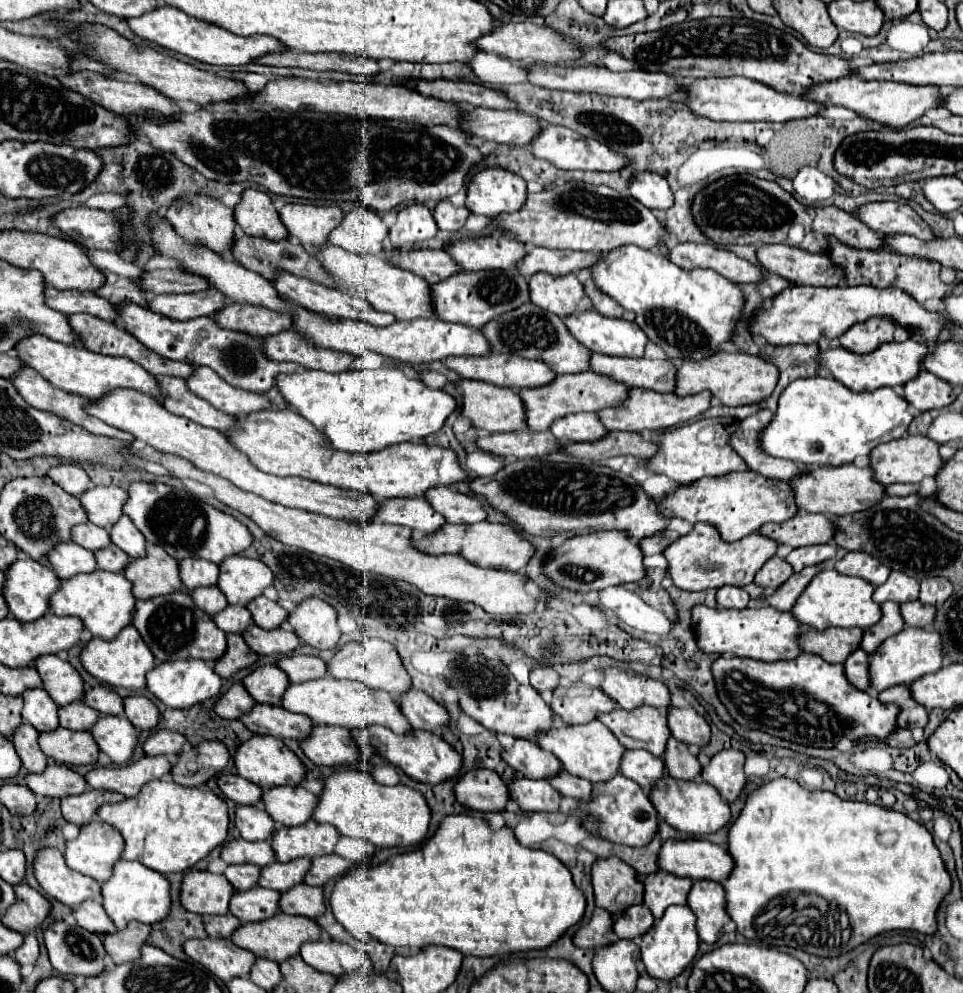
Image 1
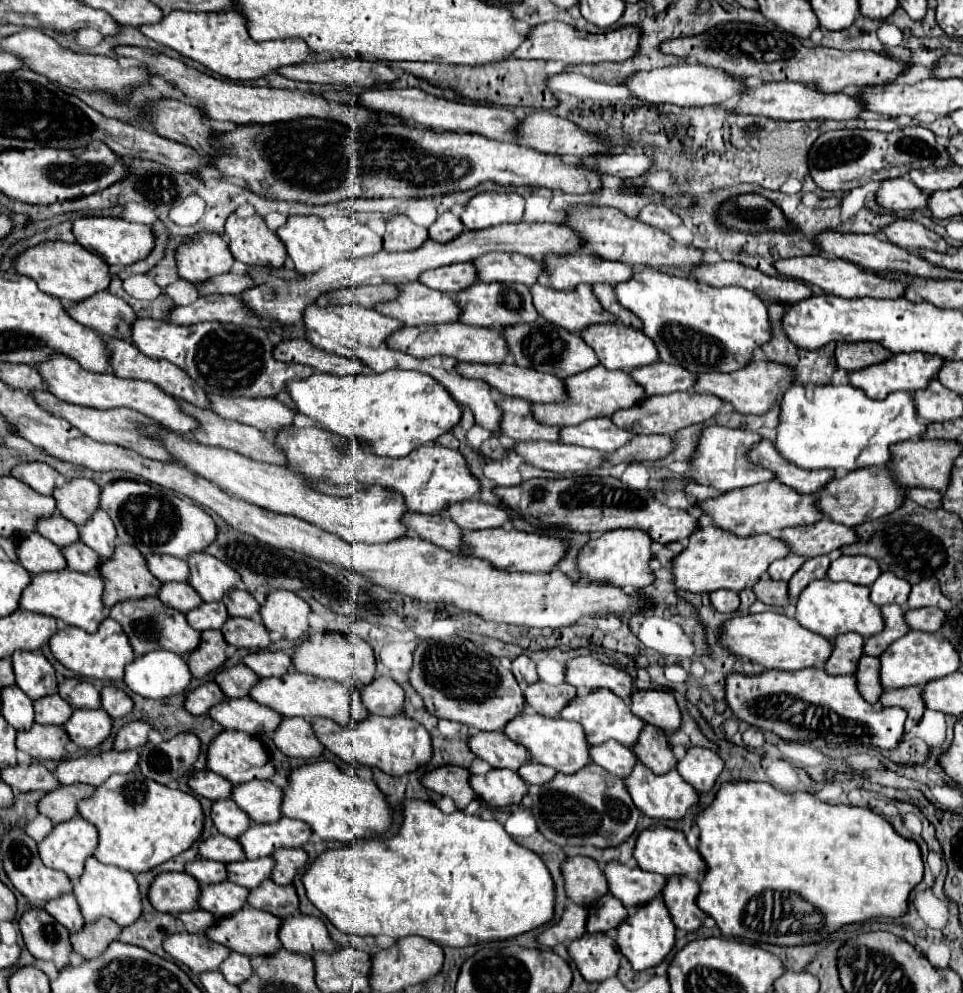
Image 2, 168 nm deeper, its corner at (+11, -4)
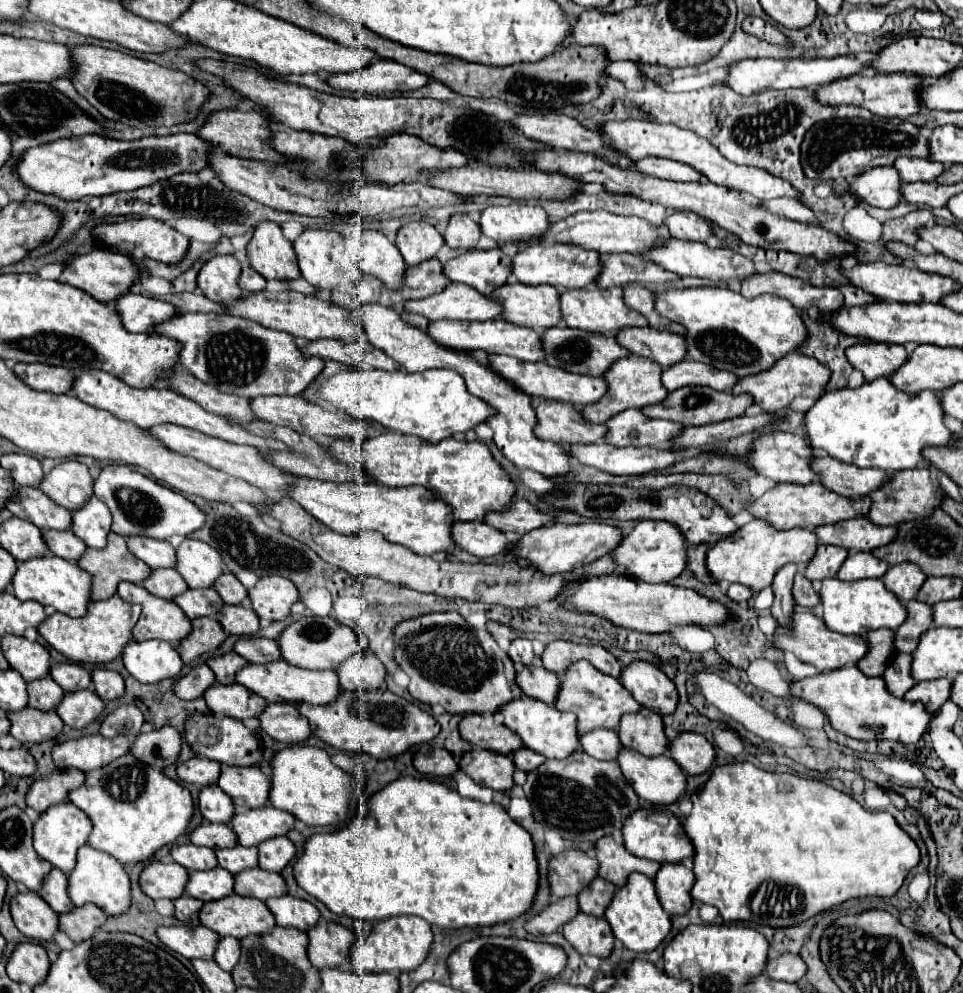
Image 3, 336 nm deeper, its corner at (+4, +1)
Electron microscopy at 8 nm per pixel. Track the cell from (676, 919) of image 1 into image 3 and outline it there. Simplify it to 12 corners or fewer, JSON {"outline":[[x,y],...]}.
{"outline":[[630,873],[604,919],[624,947],[656,949],[670,933],[652,879]]}

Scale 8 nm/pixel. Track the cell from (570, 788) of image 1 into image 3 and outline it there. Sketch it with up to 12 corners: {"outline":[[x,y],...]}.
{"outline":[[528,747],[516,749],[512,761],[518,769],[532,771],[546,759]]}

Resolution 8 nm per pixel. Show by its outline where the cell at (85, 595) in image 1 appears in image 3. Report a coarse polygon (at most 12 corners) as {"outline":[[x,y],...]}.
{"outline":[[56,555],[18,561],[10,585],[68,617],[82,617],[92,577]]}

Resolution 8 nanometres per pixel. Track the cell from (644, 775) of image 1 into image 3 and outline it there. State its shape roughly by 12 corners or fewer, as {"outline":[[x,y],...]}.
{"outline":[[612,729],[580,735],[590,757],[614,761],[622,749]]}

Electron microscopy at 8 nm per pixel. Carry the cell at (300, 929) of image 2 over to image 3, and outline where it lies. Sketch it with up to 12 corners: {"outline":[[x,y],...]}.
{"outline":[[292,895],[266,905],[276,925],[308,931],[320,919],[312,903]]}

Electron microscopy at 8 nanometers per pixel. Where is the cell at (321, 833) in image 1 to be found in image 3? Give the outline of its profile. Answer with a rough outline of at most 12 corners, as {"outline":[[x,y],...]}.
{"outline":[[272,805],[230,819],[238,843],[256,847],[294,829],[294,817]]}

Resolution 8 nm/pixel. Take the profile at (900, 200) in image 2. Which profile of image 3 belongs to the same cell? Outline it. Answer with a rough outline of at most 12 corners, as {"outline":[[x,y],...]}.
{"outline":[[872,167],[850,181],[848,193],[890,209],[902,201],[894,167]]}

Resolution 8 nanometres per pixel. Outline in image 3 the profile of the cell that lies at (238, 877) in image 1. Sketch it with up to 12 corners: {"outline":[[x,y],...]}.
{"outline":[[192,843],[170,849],[176,863],[188,871],[214,869],[218,865],[212,849]]}

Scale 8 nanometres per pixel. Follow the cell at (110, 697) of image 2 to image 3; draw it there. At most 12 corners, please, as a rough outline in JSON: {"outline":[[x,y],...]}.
{"outline":[[94,669],[92,683],[100,699],[124,695],[124,679],[116,671]]}

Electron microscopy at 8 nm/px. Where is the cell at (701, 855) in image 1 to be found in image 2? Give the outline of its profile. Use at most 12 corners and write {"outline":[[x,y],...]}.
{"outline":[[665,826],[641,832],[633,852],[641,870],[705,874],[685,834]]}

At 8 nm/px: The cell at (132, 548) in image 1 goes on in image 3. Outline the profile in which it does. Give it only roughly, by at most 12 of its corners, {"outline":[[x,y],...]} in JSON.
{"outline":[[90,497],[72,513],[72,533],[104,549],[112,515]]}

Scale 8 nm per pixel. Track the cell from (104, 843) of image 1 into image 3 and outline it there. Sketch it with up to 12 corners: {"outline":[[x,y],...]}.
{"outline":[[72,803],[34,823],[34,849],[64,873],[92,823]]}

